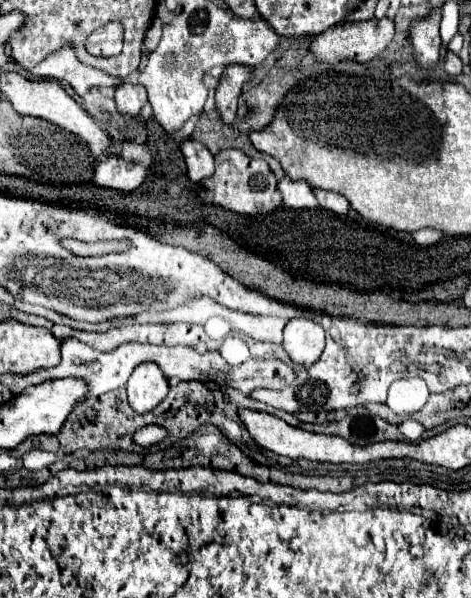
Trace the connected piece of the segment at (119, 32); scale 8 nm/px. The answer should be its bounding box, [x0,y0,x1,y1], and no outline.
[87,23,124,57]

